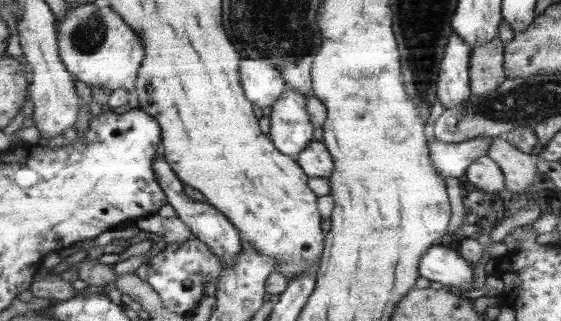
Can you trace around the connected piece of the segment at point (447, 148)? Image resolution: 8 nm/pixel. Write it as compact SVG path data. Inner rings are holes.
M436 99L431 115L427 118L427 148L430 149L430 160L439 176L443 179L453 177L459 179L466 174L467 168L477 158L487 155L489 138L469 140L459 143L443 143L435 139L435 122L443 114L445 107Z

